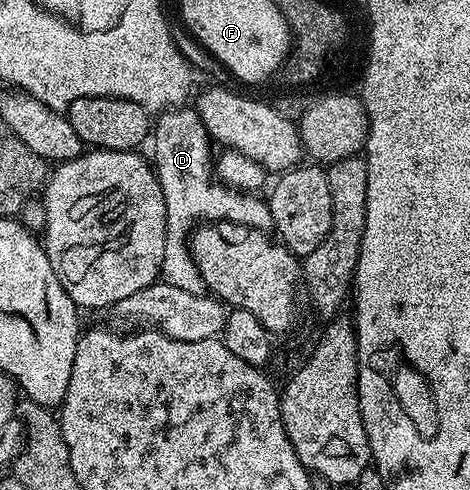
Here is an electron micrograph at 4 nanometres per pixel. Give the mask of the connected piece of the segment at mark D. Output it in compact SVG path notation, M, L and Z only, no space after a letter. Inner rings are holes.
M168 109L153 123L153 143L155 139L155 175L161 185L167 210L167 232L165 233L165 257L161 257L159 270L162 282L177 285L185 293L204 294L203 278L198 265L193 261L189 240L192 231L204 221L219 221L230 216L236 223L260 229L268 226L271 209L251 193L232 193L213 174L213 140L198 111L194 109Z

